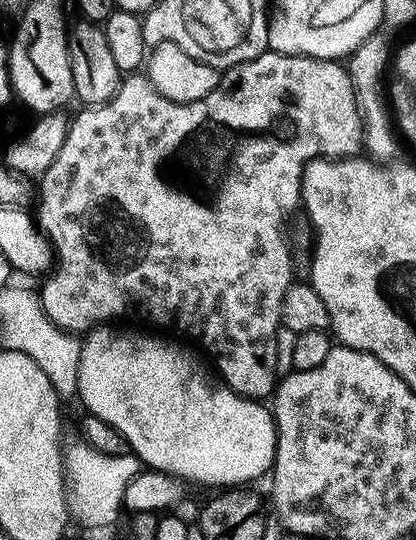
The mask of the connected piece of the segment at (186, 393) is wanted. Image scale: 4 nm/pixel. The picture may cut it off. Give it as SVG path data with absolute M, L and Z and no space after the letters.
M103 323L90 330L81 338L81 343L77 396L82 397L83 403L86 404L85 412L114 427L127 441L129 452L137 457L143 466L160 473L168 473L186 483L195 481L198 485L218 485L214 487L246 487L254 483L257 477L262 477L265 473L267 476L271 472L274 452L278 446L278 428L274 426L273 412L263 402L251 401L249 397L242 397L232 391L209 368L206 370L184 346L177 345L174 341L165 341L162 337L149 337L146 333L121 333L118 327L110 323Z

